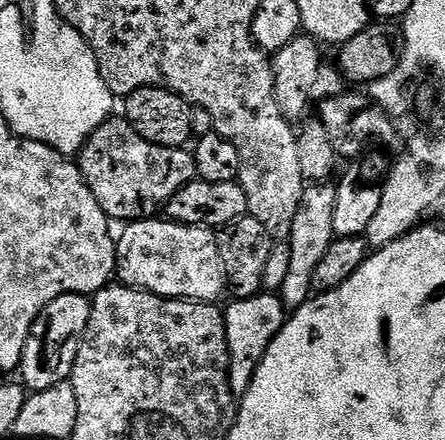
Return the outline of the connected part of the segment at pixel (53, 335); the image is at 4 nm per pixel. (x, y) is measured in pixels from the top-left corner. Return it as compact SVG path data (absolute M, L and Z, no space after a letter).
M67 292L55 298L55 302L48 304L39 314L35 326L31 326L31 334L27 334L27 346L23 346L23 362L19 369L20 383L30 393L51 390L51 386L72 377L92 309L90 297Z

